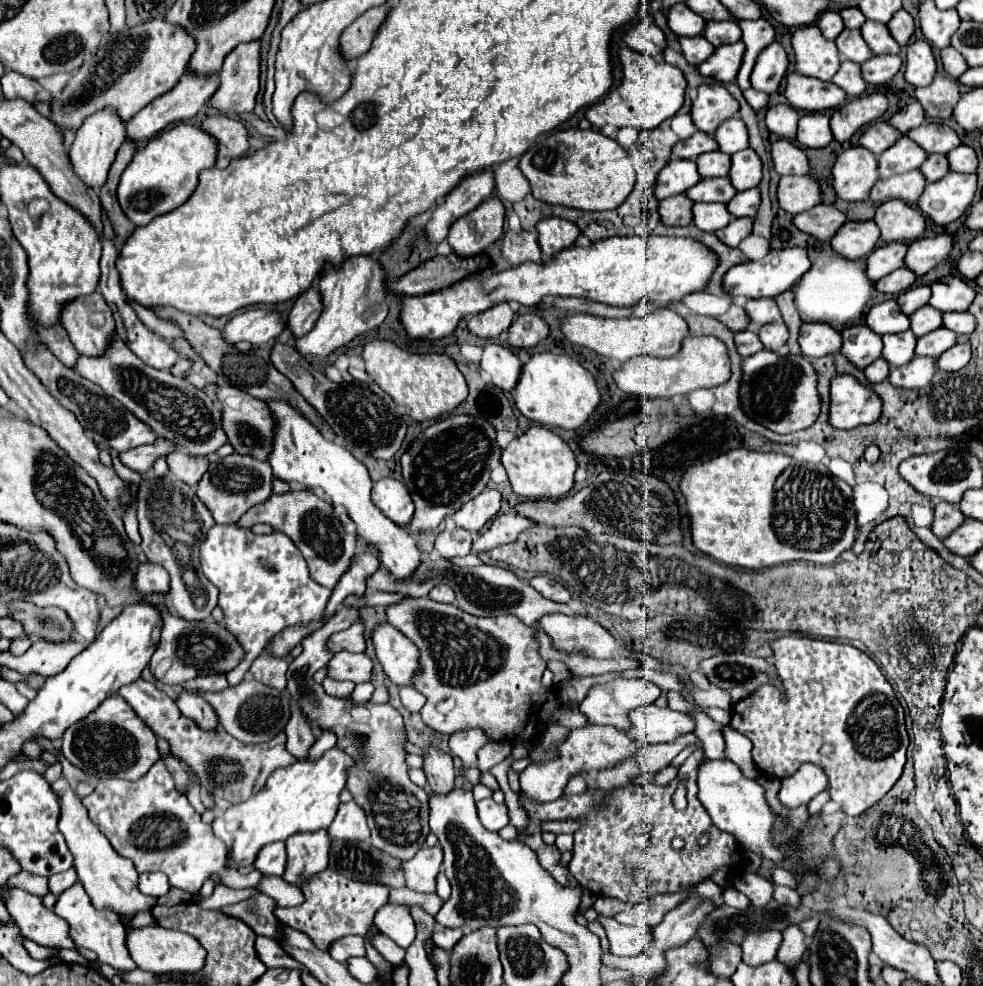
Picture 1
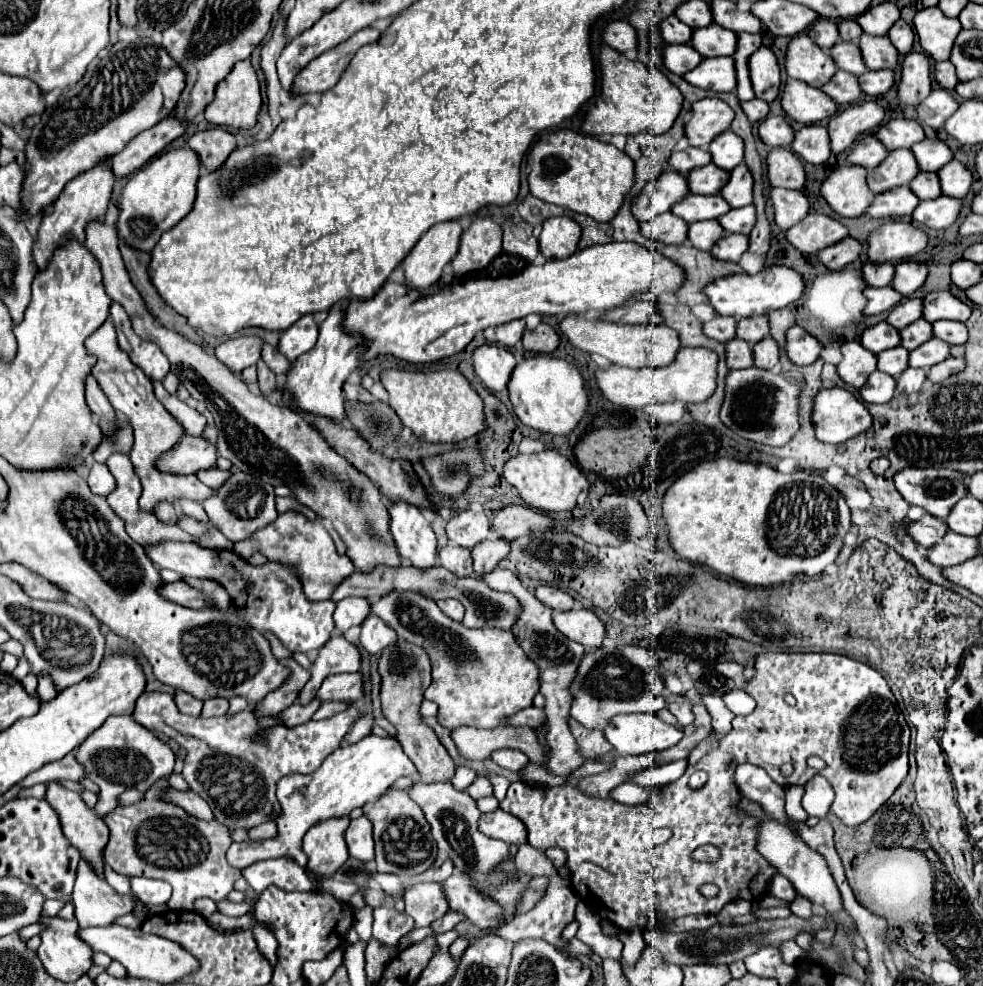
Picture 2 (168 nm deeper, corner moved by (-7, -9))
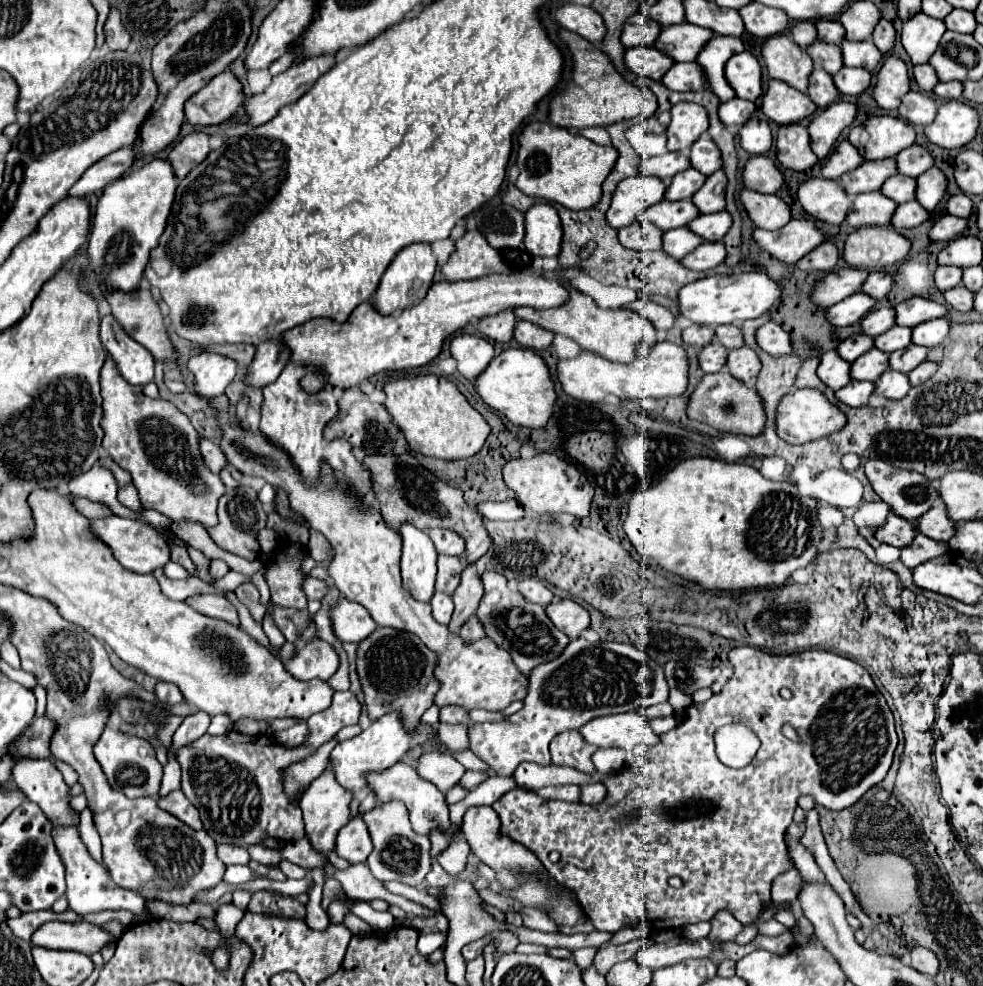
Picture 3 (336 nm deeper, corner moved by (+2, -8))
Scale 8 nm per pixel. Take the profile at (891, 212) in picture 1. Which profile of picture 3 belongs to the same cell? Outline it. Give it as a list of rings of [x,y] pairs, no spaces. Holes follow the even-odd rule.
[[[860,227],[848,235],[844,259],[850,267],[882,269],[902,261],[910,251],[910,241],[890,227]]]

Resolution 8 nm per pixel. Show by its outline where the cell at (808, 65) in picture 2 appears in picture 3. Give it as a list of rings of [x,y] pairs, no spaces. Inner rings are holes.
[[[774,35],[762,45],[762,57],[772,79],[786,81],[794,89],[806,93],[808,77],[814,71],[814,63],[806,49],[786,35]]]

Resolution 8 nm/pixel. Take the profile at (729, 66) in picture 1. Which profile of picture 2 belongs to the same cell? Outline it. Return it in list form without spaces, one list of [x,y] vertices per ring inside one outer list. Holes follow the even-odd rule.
[[[731,56],[705,58],[695,70],[689,70],[687,74],[683,74],[683,80],[703,90],[733,92],[737,86],[733,58]]]

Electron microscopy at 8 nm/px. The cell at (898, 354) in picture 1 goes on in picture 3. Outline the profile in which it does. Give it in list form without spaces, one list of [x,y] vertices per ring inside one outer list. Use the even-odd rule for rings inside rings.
[[[870,349],[870,353],[864,353],[852,363],[852,379],[862,379],[862,381],[876,381],[888,367],[890,367],[890,355],[880,351],[880,349]]]

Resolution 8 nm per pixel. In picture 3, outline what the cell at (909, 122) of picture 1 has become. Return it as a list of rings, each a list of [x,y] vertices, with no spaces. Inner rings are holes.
[[[870,117],[866,123],[852,127],[850,143],[862,149],[868,161],[898,155],[916,139],[914,127],[900,117]]]

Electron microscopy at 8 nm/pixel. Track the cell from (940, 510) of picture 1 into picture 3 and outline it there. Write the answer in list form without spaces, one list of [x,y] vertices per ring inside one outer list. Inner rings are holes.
[[[888,515],[886,523],[876,531],[876,539],[880,543],[888,543],[894,547],[906,547],[916,537],[916,527],[912,521],[906,521],[898,515]]]

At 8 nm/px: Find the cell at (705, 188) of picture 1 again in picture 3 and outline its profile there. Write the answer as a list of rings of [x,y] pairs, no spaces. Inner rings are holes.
[[[664,199],[664,201],[652,205],[650,209],[646,209],[638,217],[638,221],[650,221],[652,225],[658,225],[660,229],[668,231],[668,229],[674,229],[674,227],[688,225],[698,215],[700,215],[700,211],[692,203],[692,199],[680,199],[680,201]]]

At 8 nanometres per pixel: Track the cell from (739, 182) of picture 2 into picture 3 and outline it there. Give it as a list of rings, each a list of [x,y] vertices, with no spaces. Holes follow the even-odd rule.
[[[720,169],[718,173],[712,173],[700,191],[694,193],[692,201],[698,205],[700,213],[718,213],[726,209],[726,173]]]

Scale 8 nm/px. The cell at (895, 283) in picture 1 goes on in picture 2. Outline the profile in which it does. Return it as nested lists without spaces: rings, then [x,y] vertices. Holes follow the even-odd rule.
[[[885,286],[885,288],[867,288],[865,298],[867,298],[867,306],[863,308],[863,314],[875,316],[875,314],[895,308],[903,296],[897,290],[893,290],[891,286]]]

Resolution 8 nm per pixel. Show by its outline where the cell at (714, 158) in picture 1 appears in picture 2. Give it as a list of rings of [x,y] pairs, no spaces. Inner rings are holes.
[[[707,164],[687,174],[687,186],[691,194],[719,194],[719,190],[727,184],[727,178],[727,170],[721,170],[715,164]]]

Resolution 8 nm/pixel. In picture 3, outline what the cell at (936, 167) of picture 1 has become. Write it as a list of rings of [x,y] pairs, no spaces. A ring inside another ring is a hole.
[[[892,175],[890,179],[884,181],[882,189],[880,189],[886,197],[894,199],[896,203],[906,203],[906,201],[912,201],[916,199],[916,181],[912,177],[906,177],[906,175]]]

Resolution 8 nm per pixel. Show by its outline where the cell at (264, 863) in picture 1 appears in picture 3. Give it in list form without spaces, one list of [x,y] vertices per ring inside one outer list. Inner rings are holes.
[[[228,865],[224,881],[228,881],[228,883],[248,883],[248,881],[254,881],[254,879],[260,879],[260,877],[262,875],[252,871],[248,865]]]

